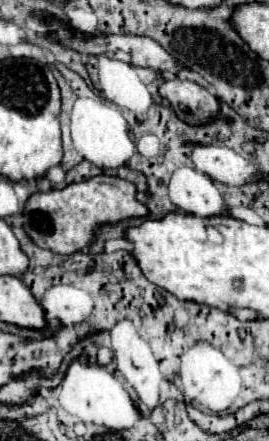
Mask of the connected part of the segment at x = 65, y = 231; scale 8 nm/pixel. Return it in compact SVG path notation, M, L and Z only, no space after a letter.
M94 176L84 182L68 184L62 190L34 192L22 210L22 228L30 240L56 254L72 254L94 240L96 226L118 222L132 216L146 216L148 210L136 200L136 186L116 176Z

